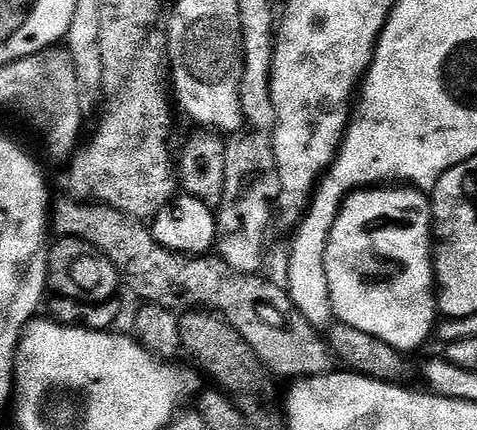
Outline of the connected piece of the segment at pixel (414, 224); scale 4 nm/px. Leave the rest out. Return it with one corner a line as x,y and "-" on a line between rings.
366,186
361,190
350,193
338,209
338,217
326,237
326,246
322,253
324,270
328,274
328,290
330,301
334,307
334,315
339,321
378,338
380,342
387,343
401,354
409,354
413,348
418,348
425,342
435,329
434,316
436,317
436,281
434,278
434,262
432,259
432,204
425,191
413,186

